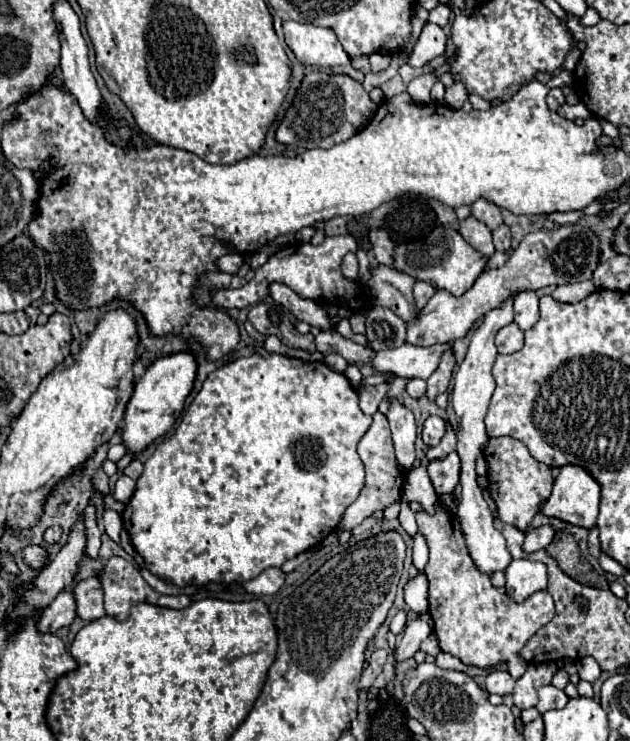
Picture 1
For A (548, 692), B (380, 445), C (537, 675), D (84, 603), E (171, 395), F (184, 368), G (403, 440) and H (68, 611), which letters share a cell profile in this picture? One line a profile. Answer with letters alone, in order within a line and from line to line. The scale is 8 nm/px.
A
B
C
D
E F
G
H

